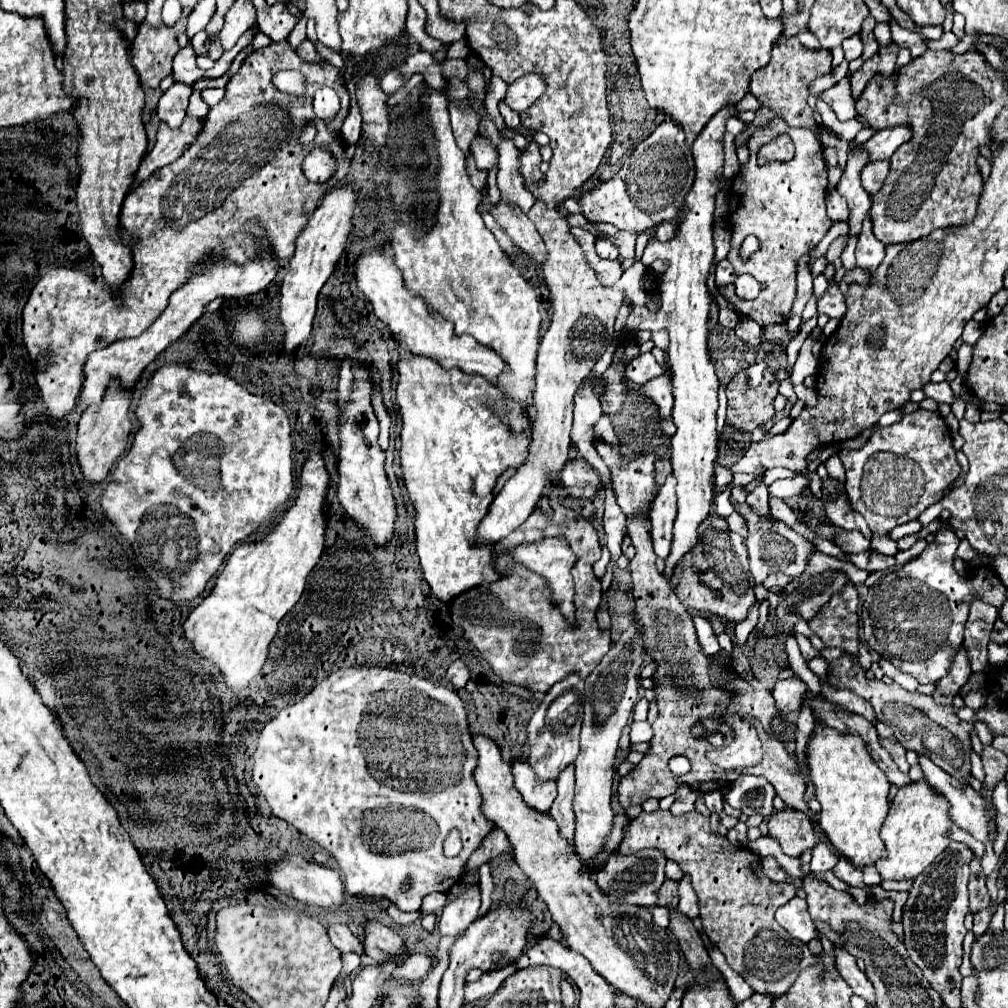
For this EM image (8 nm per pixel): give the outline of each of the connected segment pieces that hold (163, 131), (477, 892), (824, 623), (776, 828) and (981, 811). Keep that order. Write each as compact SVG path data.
M185 117L179 127L171 129L167 127L167 123L161 121L157 129L157 143L153 151L147 153L147 157L143 159L135 175L135 183L145 181L155 169L177 161L181 153L187 151L187 145L191 145L191 141L195 141L195 137L203 131L203 123L205 117Z
M469 883L461 893L453 895L443 907L443 913L437 923L439 935L457 935L463 933L471 921L477 919L481 907L481 889L479 883Z
M853 583L831 597L829 605L811 619L811 631L821 637L825 647L839 647L851 655L859 655L859 615L857 615L859 597Z
M793 809L775 811L771 815L769 835L775 837L783 851L791 857L801 857L805 851L813 851L817 845L813 823L805 813Z
M919 755L919 765L927 785L931 785L935 793L941 793L941 797L947 799L951 821L983 843L989 833L989 821L995 817L991 811L987 811L985 799L971 787L961 787L959 781L937 767L929 757Z

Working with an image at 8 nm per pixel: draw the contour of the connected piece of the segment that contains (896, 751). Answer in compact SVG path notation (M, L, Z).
M881 739L881 745L883 745L883 749L895 759L895 763L897 763L897 767L903 771L903 773L907 773L909 771L909 763L907 763L907 759L905 759L905 749L903 749L903 745L899 745L899 741L895 741L895 739Z

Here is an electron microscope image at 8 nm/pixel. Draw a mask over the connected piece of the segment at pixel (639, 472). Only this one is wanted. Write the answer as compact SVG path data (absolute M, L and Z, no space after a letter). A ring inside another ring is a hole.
M595 441L593 447L597 449L597 453L603 457L605 465L611 469L611 481L613 481L613 489L617 495L617 503L623 509L623 513L627 517L631 517L635 511L647 513L651 507L651 501L655 499L657 491L657 483L655 483L655 473L653 473L653 463L655 463L655 453L639 453L635 459L625 459L619 451L619 445L611 445L607 441Z

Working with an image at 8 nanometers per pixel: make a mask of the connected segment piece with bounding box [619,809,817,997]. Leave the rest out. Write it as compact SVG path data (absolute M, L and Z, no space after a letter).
M663 809L641 813L627 827L619 853L633 855L647 847L663 849L667 859L675 861L681 871L691 877L693 891L699 899L699 917L709 941L719 947L727 965L735 969L753 991L779 997L795 983L801 969L817 961L817 955L813 955L805 943L795 941L773 917L783 903L795 897L797 887L793 883L771 881L763 873L761 857L713 833L709 817L697 811L679 817Z

